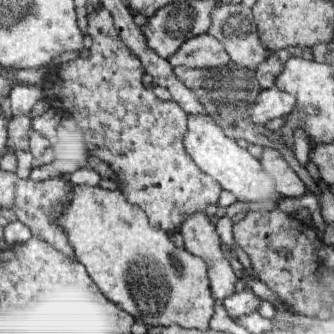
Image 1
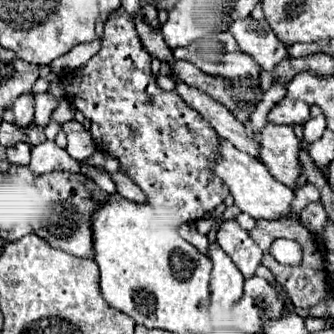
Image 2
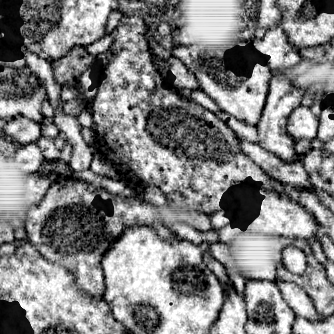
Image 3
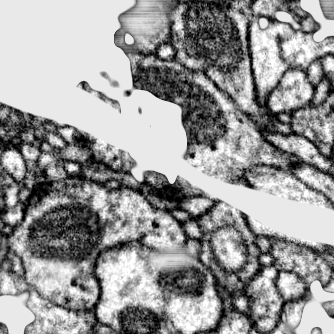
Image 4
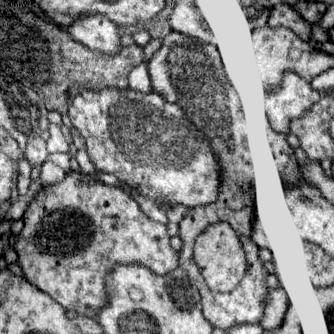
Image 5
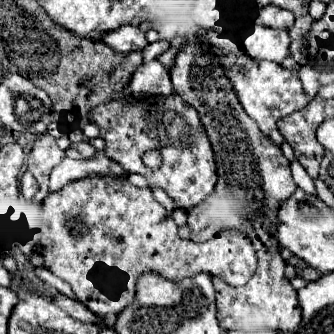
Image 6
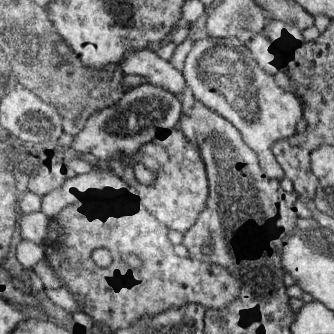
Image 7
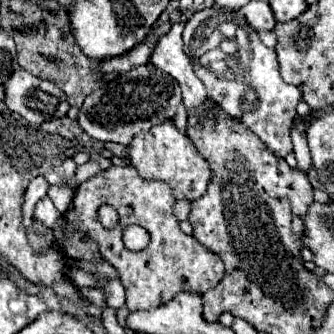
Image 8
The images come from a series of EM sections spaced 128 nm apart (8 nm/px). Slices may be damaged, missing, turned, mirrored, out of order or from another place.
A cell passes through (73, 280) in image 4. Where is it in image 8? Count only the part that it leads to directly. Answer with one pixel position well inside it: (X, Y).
(173, 263)

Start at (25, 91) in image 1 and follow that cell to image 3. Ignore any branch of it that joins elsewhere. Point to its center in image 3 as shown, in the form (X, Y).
(22, 130)

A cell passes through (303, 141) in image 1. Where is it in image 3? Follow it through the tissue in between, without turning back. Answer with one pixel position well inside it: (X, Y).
(327, 129)

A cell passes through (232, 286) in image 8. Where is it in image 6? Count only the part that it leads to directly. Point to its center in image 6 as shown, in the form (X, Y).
(254, 179)

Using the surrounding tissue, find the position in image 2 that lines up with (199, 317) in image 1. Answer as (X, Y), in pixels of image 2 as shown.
(200, 316)

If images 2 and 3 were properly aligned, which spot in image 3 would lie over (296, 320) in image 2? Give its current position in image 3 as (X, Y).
(300, 329)

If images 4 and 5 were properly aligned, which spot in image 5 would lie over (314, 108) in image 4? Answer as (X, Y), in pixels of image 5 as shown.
(317, 125)

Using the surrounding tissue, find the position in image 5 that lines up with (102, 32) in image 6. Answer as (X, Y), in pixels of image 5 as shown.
(93, 36)

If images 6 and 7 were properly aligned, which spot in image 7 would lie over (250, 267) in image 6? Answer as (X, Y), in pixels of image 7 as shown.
(244, 290)

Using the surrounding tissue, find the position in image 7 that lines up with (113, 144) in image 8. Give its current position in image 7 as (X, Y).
(112, 161)

